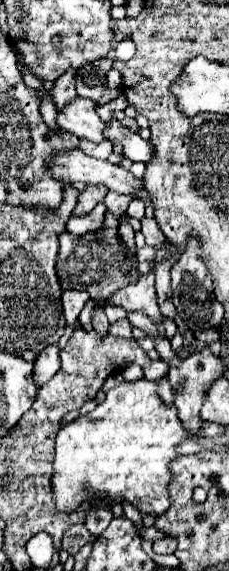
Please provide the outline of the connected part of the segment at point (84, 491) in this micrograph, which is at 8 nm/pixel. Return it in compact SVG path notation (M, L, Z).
M140 378L136 382L122 382L120 386L112 388L104 402L98 404L92 412L78 416L74 422L62 426L62 430L56 436L56 462L54 462L54 476L52 476L52 488L56 496L56 508L62 512L76 510L84 500L92 504L90 514L86 516L86 528L100 536L102 530L110 524L112 514L108 506L96 508L96 500L106 496L106 502L126 498L130 500L140 512L146 514L164 514L170 508L170 462L178 456L178 446L186 438L200 438L202 434L190 434L188 428L184 428L182 420L178 420L178 410L174 406L166 406L158 396L158 382L150 382L146 378Z

